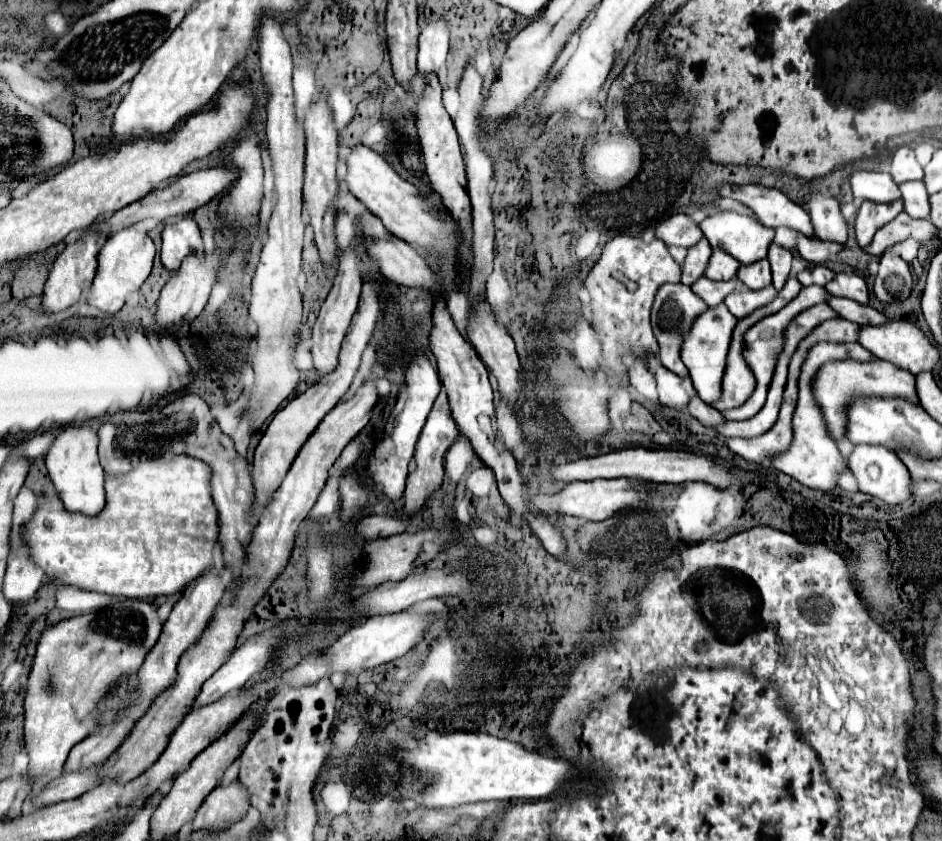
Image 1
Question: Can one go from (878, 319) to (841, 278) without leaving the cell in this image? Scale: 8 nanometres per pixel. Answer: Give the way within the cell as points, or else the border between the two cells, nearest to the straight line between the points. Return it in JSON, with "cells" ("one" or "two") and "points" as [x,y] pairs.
{"cells":"two","points":[[829,294],[837,295],[838,297],[847,297],[848,299],[853,299],[854,301],[861,303],[862,305],[868,304]]}

